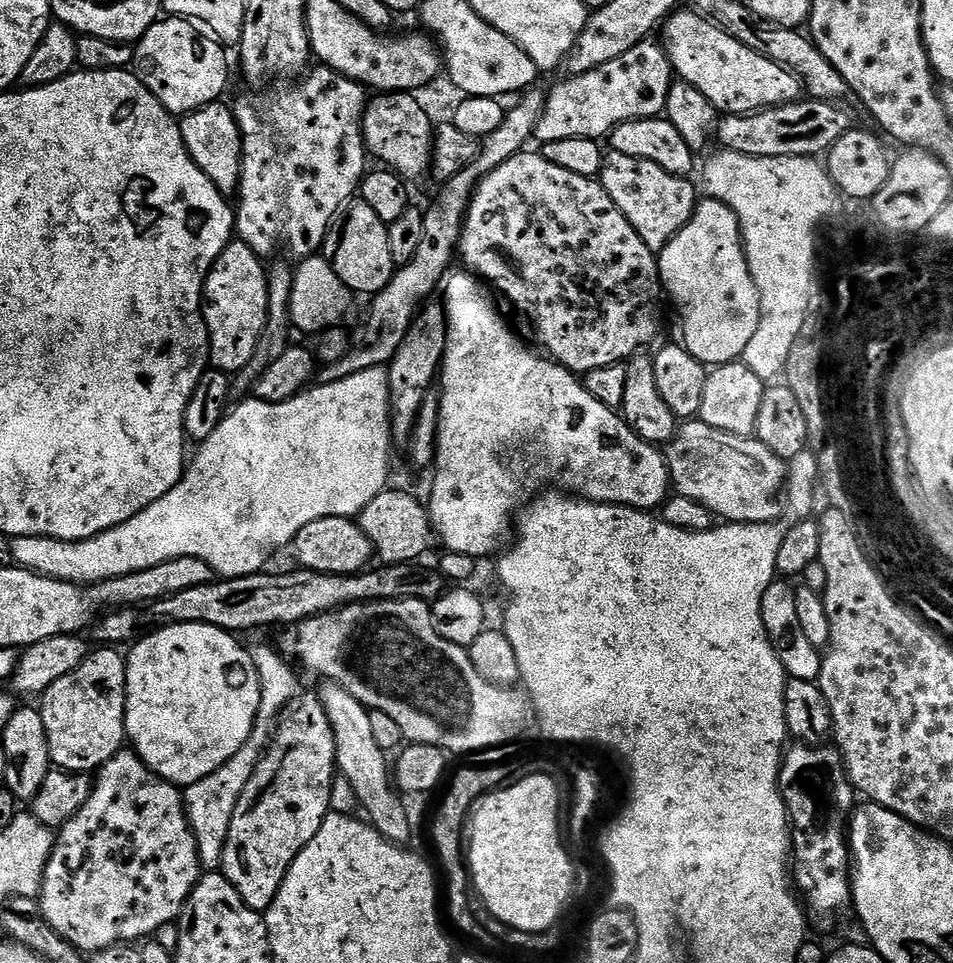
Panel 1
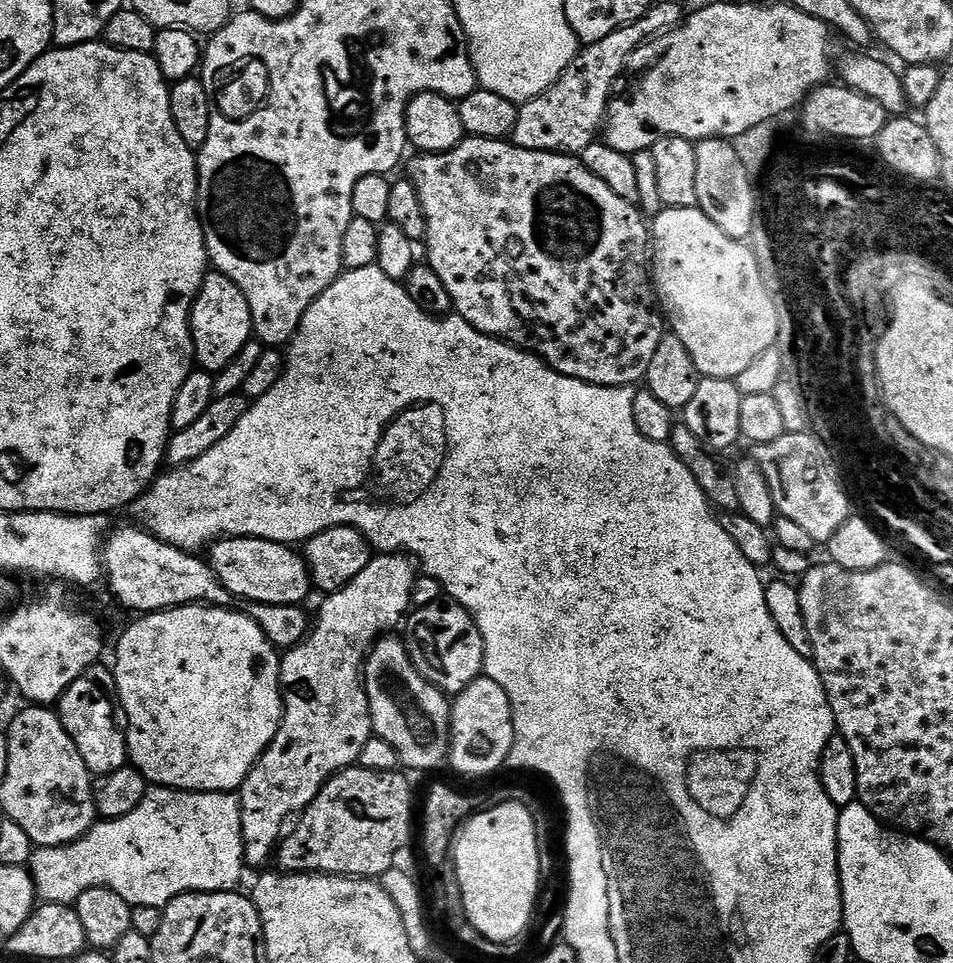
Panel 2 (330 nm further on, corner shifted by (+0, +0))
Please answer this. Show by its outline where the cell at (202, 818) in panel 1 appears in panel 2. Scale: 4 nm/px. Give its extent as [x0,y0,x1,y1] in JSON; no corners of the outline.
[30,787,246,910]

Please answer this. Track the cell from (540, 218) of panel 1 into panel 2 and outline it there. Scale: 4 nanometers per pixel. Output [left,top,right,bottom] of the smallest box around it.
[410,136,666,390]

